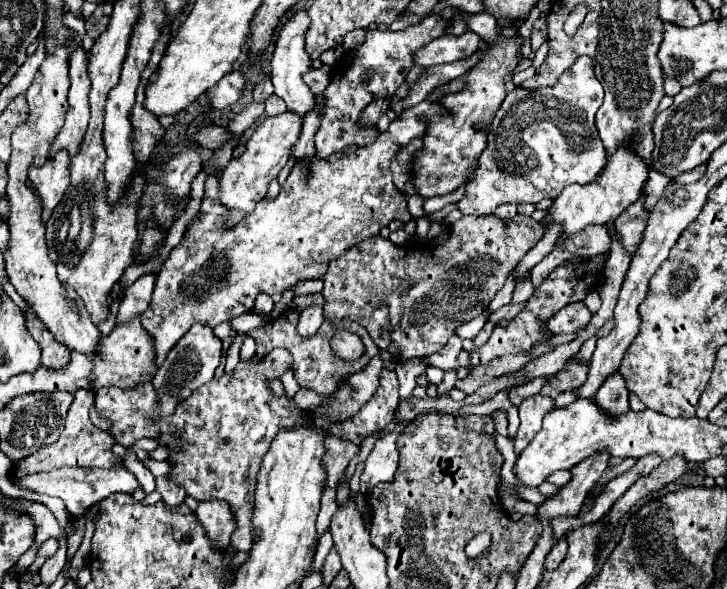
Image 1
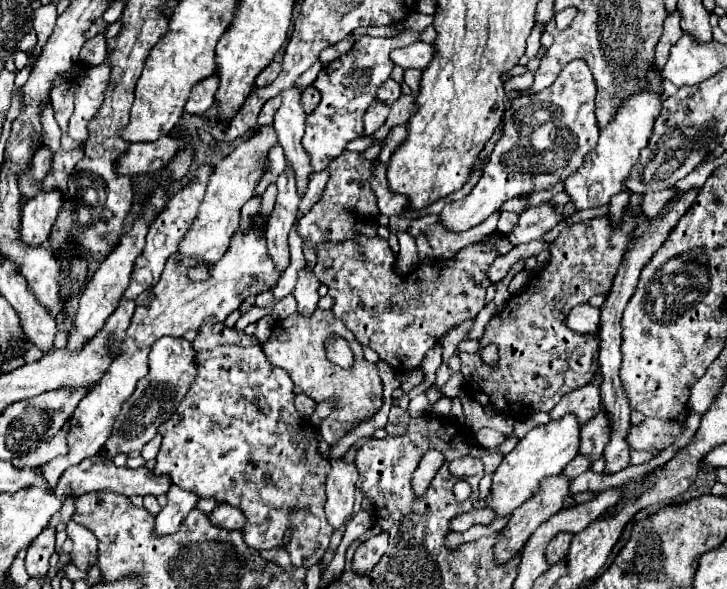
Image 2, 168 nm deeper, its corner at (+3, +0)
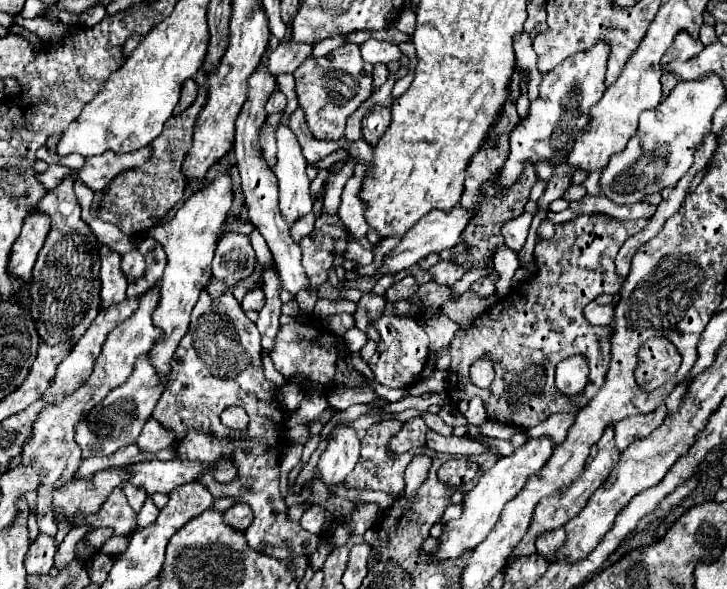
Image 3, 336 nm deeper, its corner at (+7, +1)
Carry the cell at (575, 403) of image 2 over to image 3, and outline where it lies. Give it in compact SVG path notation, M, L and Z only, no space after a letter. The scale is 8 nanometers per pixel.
M550 415L544 423L540 423L538 427L528 429L528 437L530 439L540 439L540 437L550 437L554 441L554 445L560 445L566 439L566 433L570 429L570 425L574 423L574 415Z

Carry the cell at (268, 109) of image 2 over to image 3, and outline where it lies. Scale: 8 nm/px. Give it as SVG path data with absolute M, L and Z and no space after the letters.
M274 91L274 93L272 93L272 99L268 99L268 103L266 103L266 113L268 113L268 115L278 113L278 111L282 111L284 107L286 107L286 97L284 97L280 91Z

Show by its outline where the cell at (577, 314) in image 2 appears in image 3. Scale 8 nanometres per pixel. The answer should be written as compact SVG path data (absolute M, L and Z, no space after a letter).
M592 301L584 309L584 315L593 326L608 326L614 323L614 307L612 305L598 305L596 301Z

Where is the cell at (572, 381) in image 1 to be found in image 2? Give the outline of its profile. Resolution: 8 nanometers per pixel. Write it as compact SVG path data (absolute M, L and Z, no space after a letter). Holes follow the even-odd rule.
M624 214L620 228L612 228L608 216L604 216L574 224L556 238L556 248L550 248L552 258L548 266L534 276L524 292L512 296L502 312L486 326L480 346L496 344L498 362L482 362L480 352L460 354L468 394L474 400L490 404L498 414L524 418L540 410L550 412L564 394L592 380L600 342L596 334L568 332L562 320L576 304L584 304L590 296L610 290L634 228L636 222L628 214ZM574 266L578 266L578 270Z

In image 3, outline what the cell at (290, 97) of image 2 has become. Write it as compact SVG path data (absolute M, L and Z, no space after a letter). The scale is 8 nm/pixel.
M280 125L278 127L278 163L274 175L278 179L278 205L288 225L312 211L310 179L306 177L306 159L298 145L296 135Z

